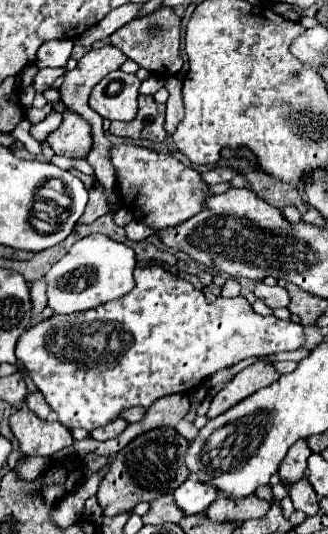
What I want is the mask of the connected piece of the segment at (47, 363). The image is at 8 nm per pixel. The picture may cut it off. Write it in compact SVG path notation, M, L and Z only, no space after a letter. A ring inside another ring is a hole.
M151 265L151 267L137 267L135 271L135 289L121 297L121 299L115 299L115 301L109 301L109 303L103 303L95 309L87 309L87 311L77 311L77 313L71 313L71 315L59 315L55 313L53 317L33 325L31 329L25 331L25 335L21 335L21 339L17 341L17 359L25 365L25 369L29 371L35 387L45 395L47 403L51 405L51 409L57 413L59 421L69 427L69 429L87 429L87 431L93 431L97 427L103 427L111 421L115 421L117 417L121 417L121 411L129 409L129 407L135 407L135 405L141 405L141 407L151 407L151 403L155 403L157 399L161 399L163 395L169 395L169 393L187 393L191 391L193 387L197 387L199 383L203 383L211 373L223 369L223 367L231 367L243 359L249 359L249 357L265 357L265 355L271 355L271 353L279 353L279 351L295 351L299 347L303 347L305 343L305 327L301 323L293 323L289 319L277 319L275 315L269 315L269 317L261 317L253 311L253 307L247 303L247 299L243 297L235 297L235 299L223 299L219 297L215 303L209 303L205 299L205 295L201 291L197 291L189 281L183 281L175 275L171 275L169 271L165 271L163 267L159 265Z

